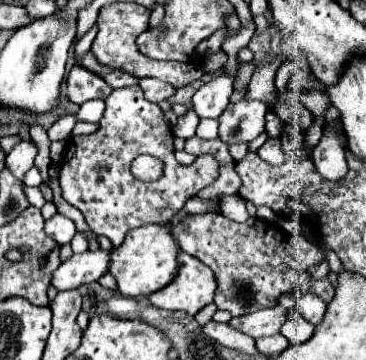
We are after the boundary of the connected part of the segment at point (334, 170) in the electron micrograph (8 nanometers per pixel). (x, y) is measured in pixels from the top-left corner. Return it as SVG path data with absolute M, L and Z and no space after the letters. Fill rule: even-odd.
M329 105L325 109L325 127L323 127L323 137L311 151L311 161L319 175L323 179L343 179L347 173L347 159L345 159L345 149L347 149L347 139L343 133L337 129L339 127L339 111Z

